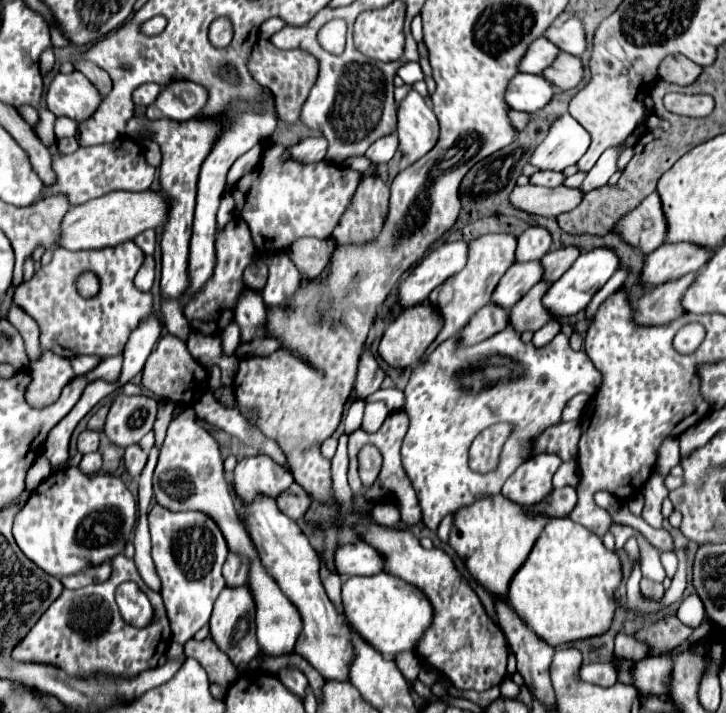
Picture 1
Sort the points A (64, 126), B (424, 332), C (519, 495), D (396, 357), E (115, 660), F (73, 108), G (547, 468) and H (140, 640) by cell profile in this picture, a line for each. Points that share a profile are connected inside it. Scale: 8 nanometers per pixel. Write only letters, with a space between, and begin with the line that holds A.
A
B D
C G
E H
F

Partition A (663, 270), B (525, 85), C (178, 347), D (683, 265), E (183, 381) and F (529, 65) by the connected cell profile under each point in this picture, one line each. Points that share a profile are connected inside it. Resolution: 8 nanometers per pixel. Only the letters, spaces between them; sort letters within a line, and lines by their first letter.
A D
B
C E
F

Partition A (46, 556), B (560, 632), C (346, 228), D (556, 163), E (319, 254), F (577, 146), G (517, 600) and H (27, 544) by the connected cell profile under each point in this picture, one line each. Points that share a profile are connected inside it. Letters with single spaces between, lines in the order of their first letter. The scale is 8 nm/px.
A H
B G
C
D F
E

